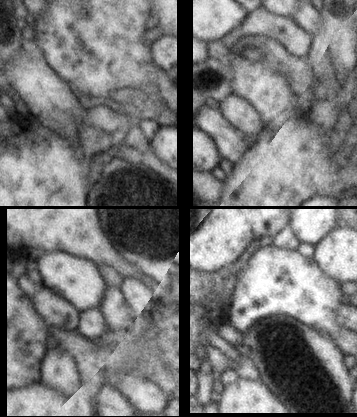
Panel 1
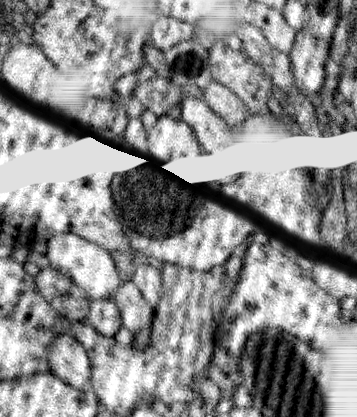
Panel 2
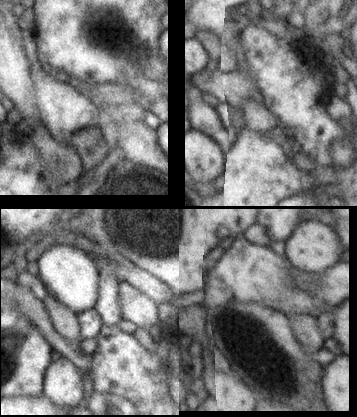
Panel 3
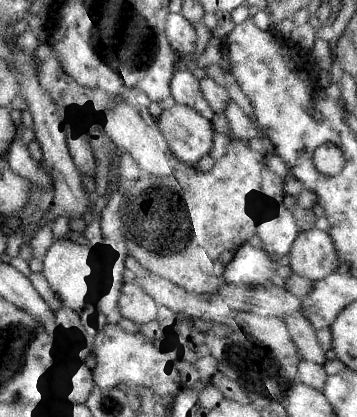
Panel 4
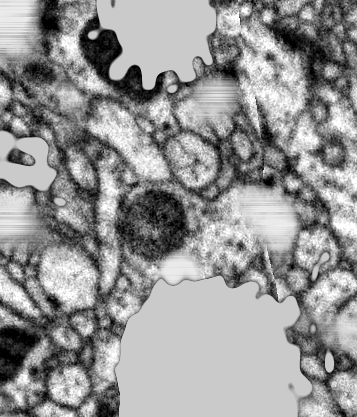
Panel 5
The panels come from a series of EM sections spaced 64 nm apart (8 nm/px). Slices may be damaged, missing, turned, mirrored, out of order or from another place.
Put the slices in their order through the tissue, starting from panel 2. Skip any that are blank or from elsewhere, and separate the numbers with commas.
2, 1, 3, 4, 5

